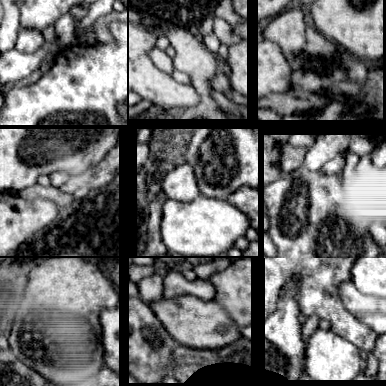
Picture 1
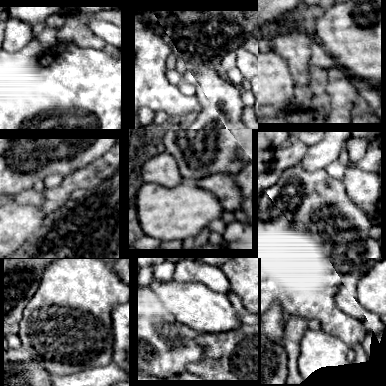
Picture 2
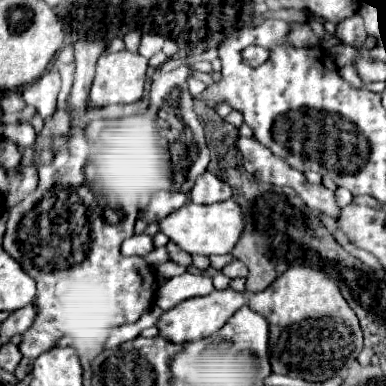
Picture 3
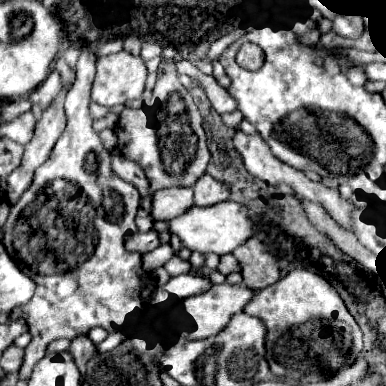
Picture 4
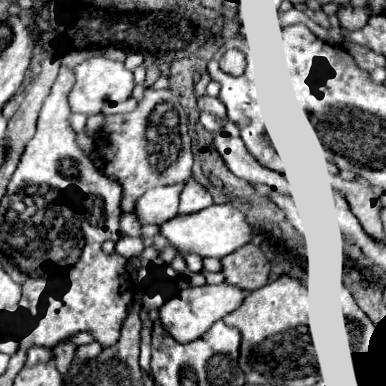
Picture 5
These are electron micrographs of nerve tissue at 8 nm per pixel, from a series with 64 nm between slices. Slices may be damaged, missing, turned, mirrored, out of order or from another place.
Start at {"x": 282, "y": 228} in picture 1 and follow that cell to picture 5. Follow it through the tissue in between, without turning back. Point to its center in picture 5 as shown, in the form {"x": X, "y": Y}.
{"x": 51, "y": 237}

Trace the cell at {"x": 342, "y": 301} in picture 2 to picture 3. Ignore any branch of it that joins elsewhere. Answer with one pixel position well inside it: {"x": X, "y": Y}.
{"x": 19, "y": 322}

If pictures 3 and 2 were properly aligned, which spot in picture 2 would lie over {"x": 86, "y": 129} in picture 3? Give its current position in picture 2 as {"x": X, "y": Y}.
{"x": 299, "y": 140}

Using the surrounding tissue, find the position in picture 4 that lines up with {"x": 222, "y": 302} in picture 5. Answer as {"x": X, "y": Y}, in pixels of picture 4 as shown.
{"x": 239, "y": 297}

